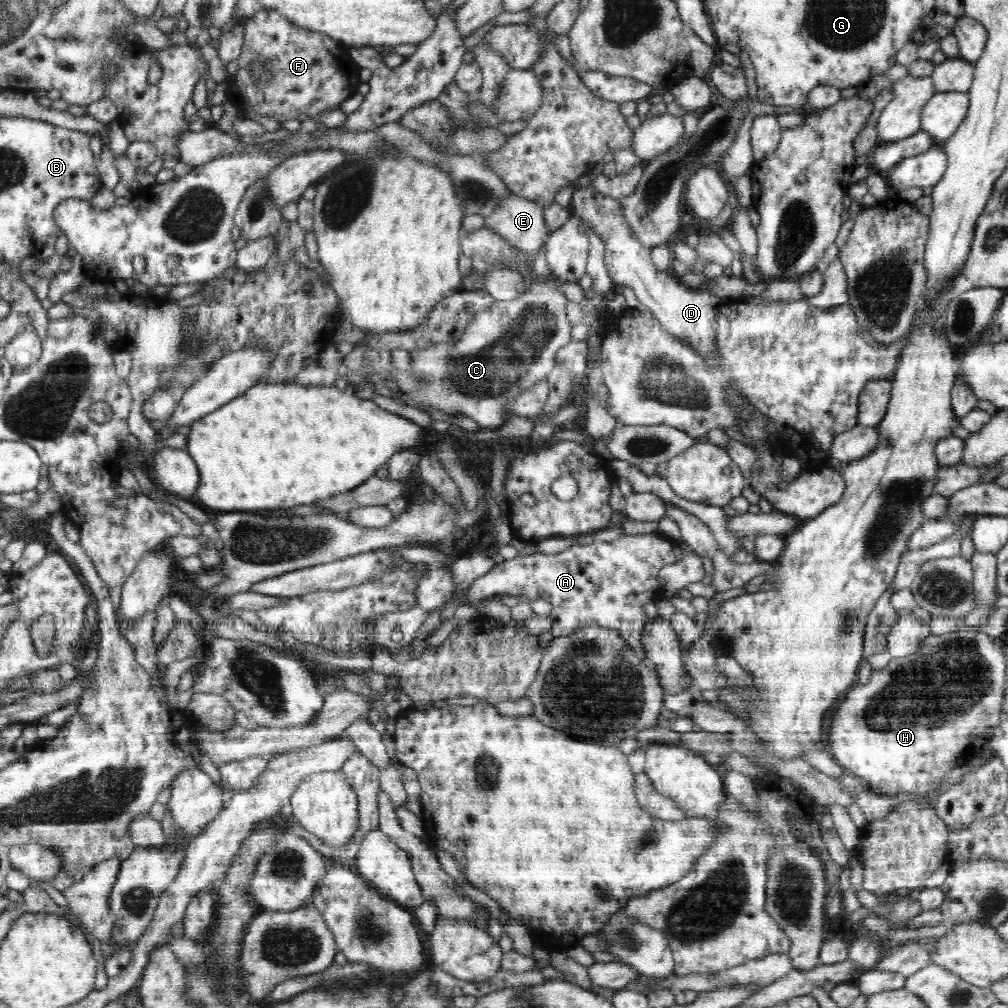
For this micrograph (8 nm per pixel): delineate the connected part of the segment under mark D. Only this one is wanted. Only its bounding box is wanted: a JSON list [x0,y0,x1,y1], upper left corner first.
[569,187,726,359]

